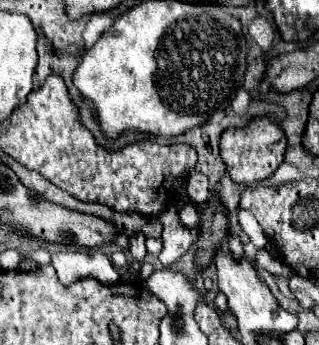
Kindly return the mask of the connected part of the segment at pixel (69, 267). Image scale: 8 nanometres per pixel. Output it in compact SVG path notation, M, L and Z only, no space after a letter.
M60 251L52 255L52 265L58 273L60 283L72 285L80 277L94 277L104 285L116 283L120 279L118 271L112 267L110 259L102 253L82 253L82 251Z

